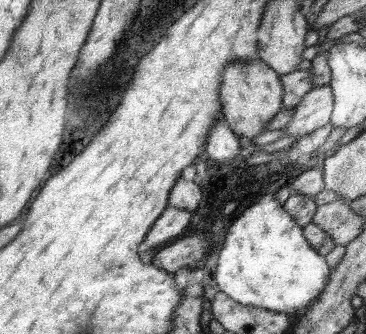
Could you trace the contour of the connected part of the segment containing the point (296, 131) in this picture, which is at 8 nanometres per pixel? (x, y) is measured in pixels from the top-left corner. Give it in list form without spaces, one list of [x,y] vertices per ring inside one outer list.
[[[330,86],[314,87],[294,108],[294,116],[283,128],[285,136],[304,136],[330,124],[334,95]]]

